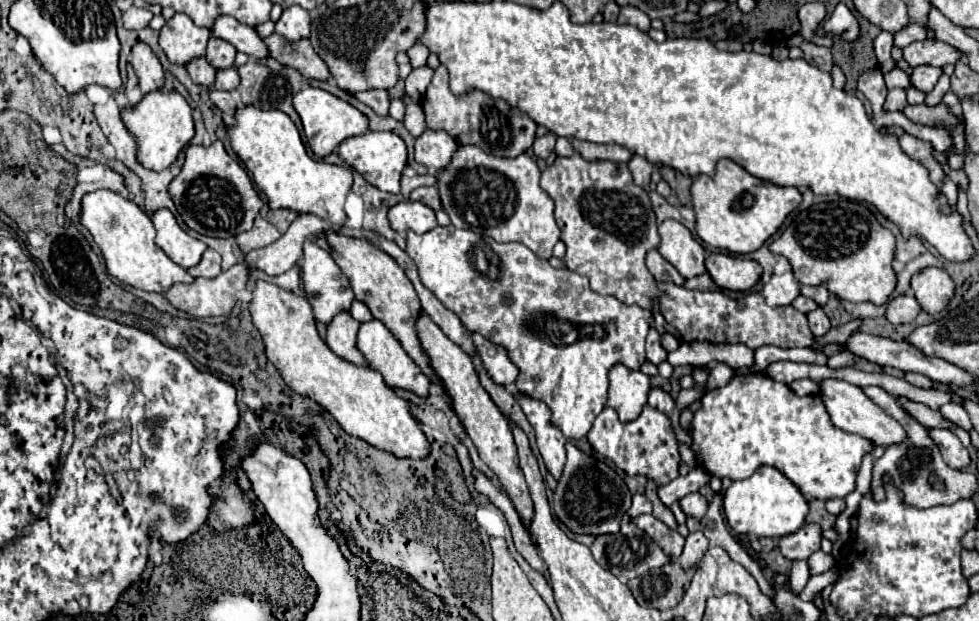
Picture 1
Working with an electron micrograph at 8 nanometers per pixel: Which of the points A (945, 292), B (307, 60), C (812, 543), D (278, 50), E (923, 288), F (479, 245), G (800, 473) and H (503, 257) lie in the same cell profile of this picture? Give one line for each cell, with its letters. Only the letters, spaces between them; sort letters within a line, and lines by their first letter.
A E
B D
C
F H
G

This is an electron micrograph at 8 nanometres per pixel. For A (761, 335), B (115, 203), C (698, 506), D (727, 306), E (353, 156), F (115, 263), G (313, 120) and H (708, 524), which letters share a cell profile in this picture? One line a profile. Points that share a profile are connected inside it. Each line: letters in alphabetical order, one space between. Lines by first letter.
A D
B F
C
E
G
H

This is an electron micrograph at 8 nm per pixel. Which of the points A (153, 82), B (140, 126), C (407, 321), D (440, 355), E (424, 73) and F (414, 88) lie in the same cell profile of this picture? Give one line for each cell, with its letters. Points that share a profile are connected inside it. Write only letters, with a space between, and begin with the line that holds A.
A
B
C
D
E F

